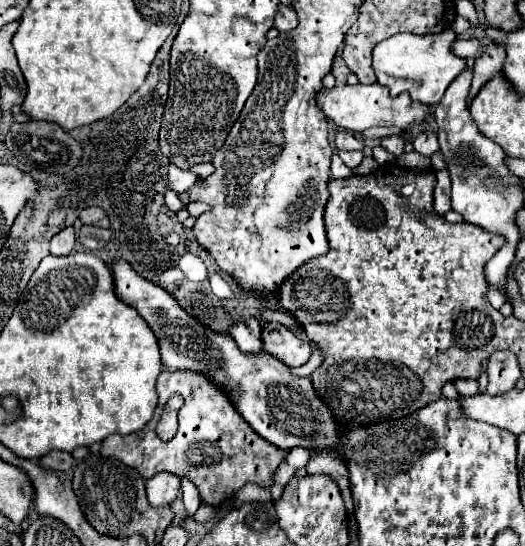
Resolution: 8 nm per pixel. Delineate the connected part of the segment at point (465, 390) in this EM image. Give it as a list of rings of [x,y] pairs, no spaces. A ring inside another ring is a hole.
[[[455,380],[453,384],[461,396],[475,396],[477,394],[477,380]]]

